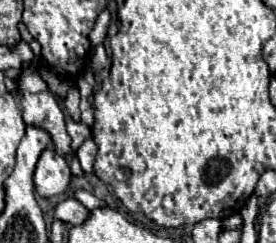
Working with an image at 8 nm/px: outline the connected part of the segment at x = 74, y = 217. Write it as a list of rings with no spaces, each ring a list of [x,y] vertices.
[[[74,197],[58,203],[54,209],[54,219],[64,221],[68,225],[80,225],[88,219],[88,215],[90,215],[90,211],[82,203],[78,203]]]

